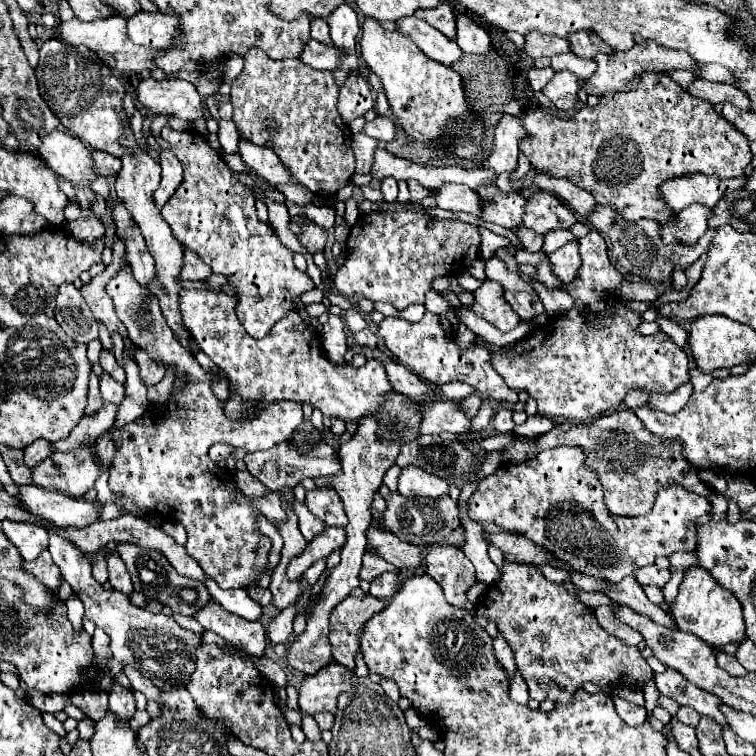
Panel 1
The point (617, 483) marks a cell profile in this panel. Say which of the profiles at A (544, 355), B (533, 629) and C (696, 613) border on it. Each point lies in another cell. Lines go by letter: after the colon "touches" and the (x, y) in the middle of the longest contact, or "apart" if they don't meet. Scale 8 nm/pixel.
A: touches (589, 420)
B: apart
C: apart

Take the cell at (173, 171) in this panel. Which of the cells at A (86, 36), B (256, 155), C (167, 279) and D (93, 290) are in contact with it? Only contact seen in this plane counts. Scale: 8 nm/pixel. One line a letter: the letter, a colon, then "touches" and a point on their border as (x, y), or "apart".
A: apart
B: apart
C: touches (157, 186)
D: apart

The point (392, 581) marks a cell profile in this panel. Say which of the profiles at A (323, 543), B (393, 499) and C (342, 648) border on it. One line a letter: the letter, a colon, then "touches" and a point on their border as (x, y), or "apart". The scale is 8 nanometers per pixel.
A: apart
B: apart
C: touches (378, 597)

